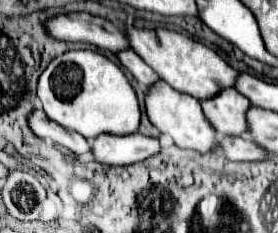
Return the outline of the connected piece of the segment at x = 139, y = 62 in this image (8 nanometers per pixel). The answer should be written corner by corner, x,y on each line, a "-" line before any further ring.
132,50
132,52
118,52
120,62
132,72
132,76
144,86
144,88
152,88
158,82
158,74

